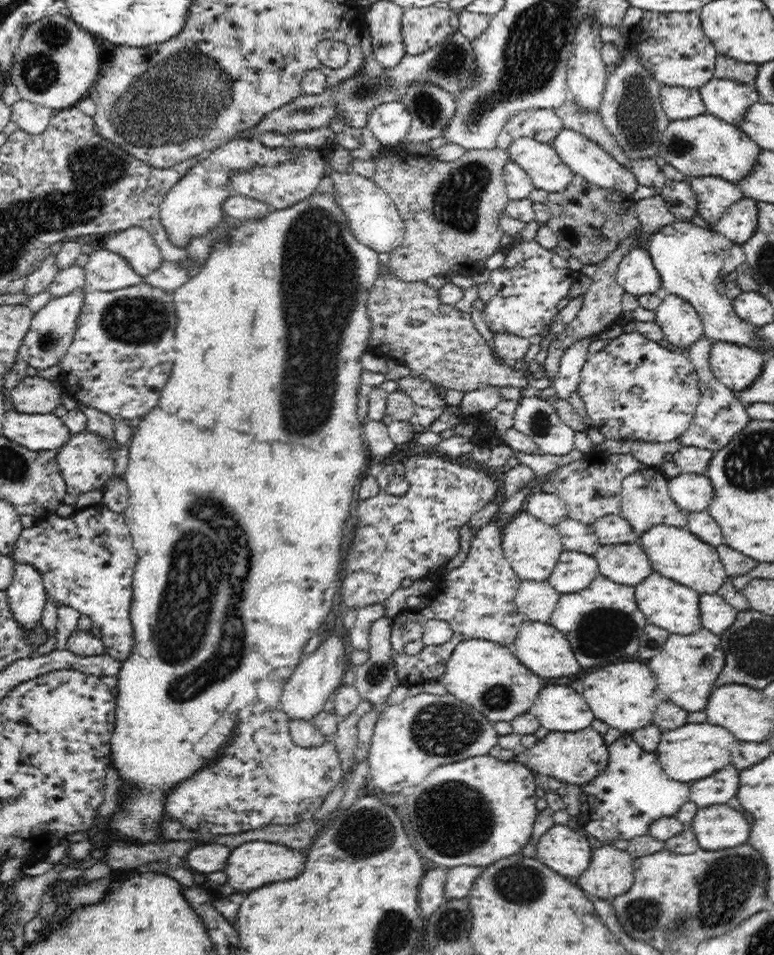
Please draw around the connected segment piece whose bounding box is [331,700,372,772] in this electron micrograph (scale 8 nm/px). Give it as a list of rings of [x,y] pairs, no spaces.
[[[362,700],[354,711],[347,717],[340,718],[336,732],[331,736],[334,744],[337,744],[343,772],[350,772],[354,766],[354,748],[358,740],[358,723],[361,718],[371,712],[368,701]]]

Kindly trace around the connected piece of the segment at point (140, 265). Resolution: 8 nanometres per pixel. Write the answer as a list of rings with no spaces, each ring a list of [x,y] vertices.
[[[139,226],[121,230],[109,238],[104,248],[126,259],[130,268],[142,278],[165,262],[152,236]]]

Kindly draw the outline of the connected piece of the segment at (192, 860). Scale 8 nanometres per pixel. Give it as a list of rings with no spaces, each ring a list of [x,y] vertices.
[[[204,844],[204,846],[192,848],[186,854],[184,864],[198,872],[216,872],[224,868],[228,856],[230,856],[230,848],[222,844]]]

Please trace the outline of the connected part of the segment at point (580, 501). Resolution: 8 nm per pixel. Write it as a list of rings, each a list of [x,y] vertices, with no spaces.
[[[593,451],[588,454],[582,460],[576,460],[561,466],[559,469],[552,471],[552,484],[556,487],[555,493],[567,504],[568,518],[580,521],[591,525],[594,521],[605,515],[616,514],[620,515],[621,509],[621,492],[622,481],[632,473],[646,469],[648,466],[638,459],[632,457],[630,454],[605,454],[603,451]]]

